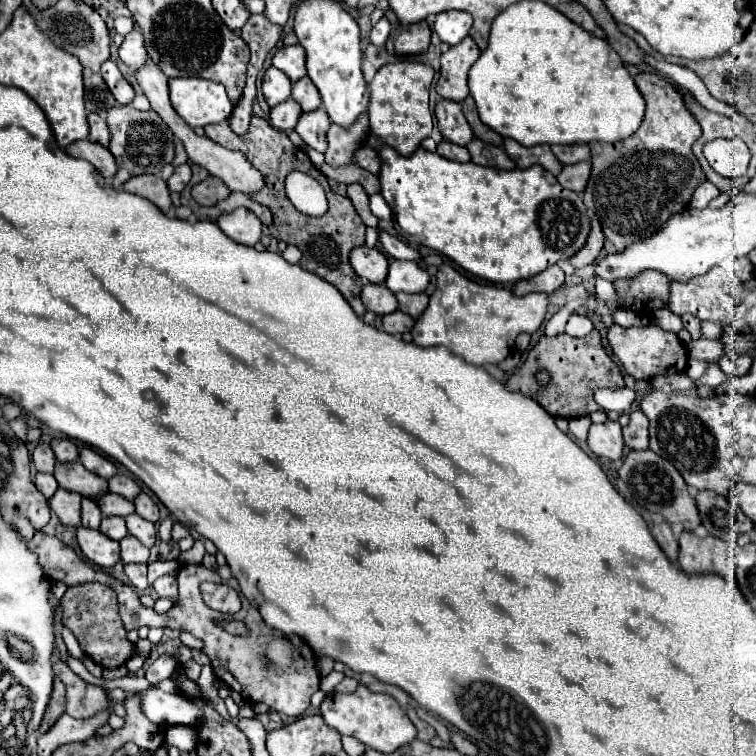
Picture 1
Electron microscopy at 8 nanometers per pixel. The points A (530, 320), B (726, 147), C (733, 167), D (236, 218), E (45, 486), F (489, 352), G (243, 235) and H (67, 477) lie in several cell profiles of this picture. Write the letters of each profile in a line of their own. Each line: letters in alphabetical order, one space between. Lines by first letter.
A F
B C
D G
E
H

